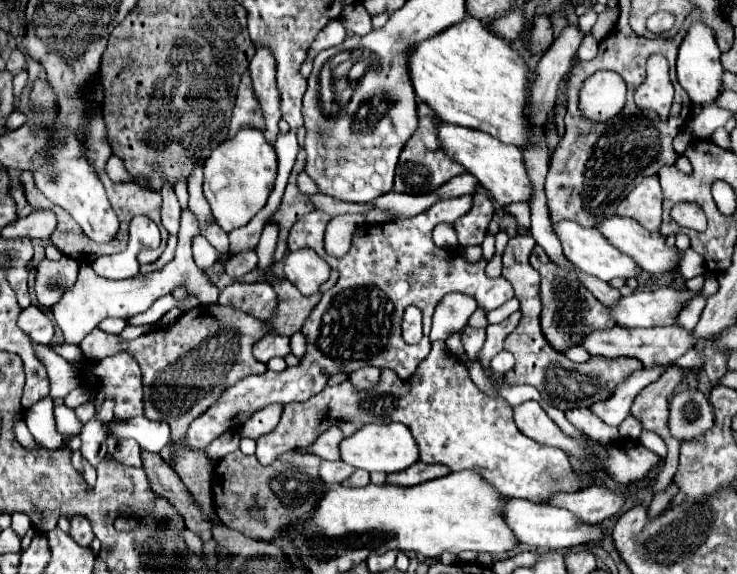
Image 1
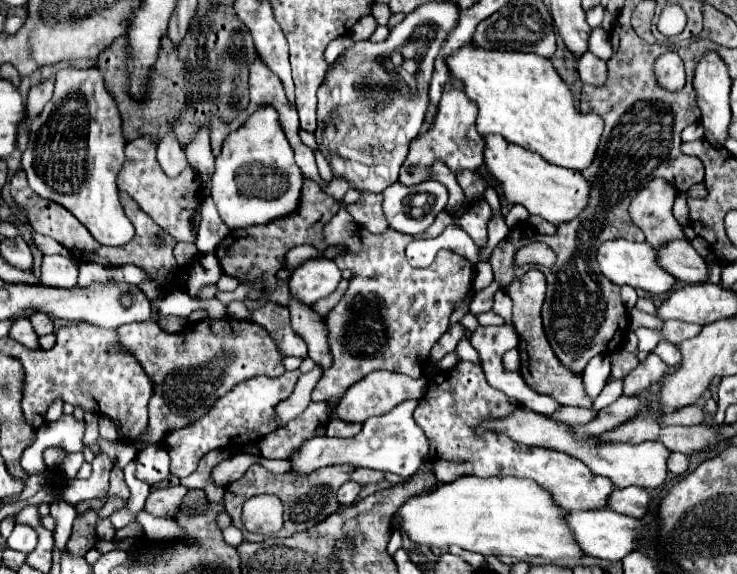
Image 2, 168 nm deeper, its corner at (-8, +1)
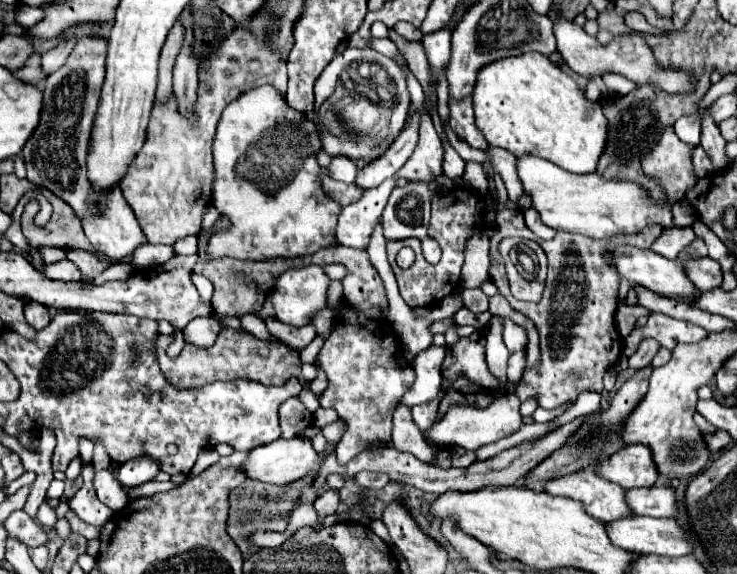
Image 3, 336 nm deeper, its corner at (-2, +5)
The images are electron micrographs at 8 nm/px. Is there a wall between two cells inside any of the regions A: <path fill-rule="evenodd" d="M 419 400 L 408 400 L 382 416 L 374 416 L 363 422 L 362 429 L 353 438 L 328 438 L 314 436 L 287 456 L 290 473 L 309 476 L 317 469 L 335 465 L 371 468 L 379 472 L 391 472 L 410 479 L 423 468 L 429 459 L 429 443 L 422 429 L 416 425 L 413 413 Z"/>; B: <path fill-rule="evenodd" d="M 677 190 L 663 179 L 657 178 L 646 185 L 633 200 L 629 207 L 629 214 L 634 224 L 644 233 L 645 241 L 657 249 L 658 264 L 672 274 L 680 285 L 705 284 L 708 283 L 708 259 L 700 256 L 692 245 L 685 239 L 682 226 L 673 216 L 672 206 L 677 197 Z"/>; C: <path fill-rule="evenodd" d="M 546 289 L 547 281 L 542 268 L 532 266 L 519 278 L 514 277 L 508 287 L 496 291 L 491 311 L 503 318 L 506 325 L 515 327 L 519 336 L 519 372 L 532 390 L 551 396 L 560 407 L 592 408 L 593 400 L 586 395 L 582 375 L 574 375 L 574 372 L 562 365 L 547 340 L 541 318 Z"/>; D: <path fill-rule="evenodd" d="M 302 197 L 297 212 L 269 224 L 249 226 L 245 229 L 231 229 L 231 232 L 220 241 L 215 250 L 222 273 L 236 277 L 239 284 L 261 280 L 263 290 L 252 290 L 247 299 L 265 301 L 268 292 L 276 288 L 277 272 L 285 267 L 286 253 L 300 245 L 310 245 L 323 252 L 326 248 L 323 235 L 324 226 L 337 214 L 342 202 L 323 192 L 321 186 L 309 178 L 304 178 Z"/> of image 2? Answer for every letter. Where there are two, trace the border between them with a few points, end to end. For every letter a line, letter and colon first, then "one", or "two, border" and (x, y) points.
A: one
B: two, border (684, 239), (667, 241), (657, 249)
C: two, border (505, 289), (505, 293), (512, 302), (513, 324)
D: one

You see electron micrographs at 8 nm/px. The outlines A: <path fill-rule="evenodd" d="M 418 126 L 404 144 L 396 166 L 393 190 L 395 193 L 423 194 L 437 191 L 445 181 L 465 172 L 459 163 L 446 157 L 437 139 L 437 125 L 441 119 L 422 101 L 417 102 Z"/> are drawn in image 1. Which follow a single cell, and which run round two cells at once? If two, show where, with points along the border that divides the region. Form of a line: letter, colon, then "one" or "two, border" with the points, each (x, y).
A: one

